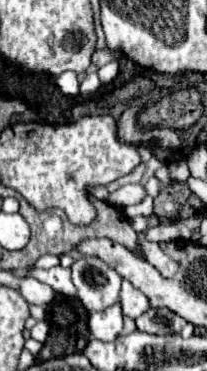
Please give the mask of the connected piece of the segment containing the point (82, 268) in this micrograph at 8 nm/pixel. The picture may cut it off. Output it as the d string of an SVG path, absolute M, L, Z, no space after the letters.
M79 256L71 270L77 298L89 312L99 312L119 300L121 276L107 262L95 256Z

